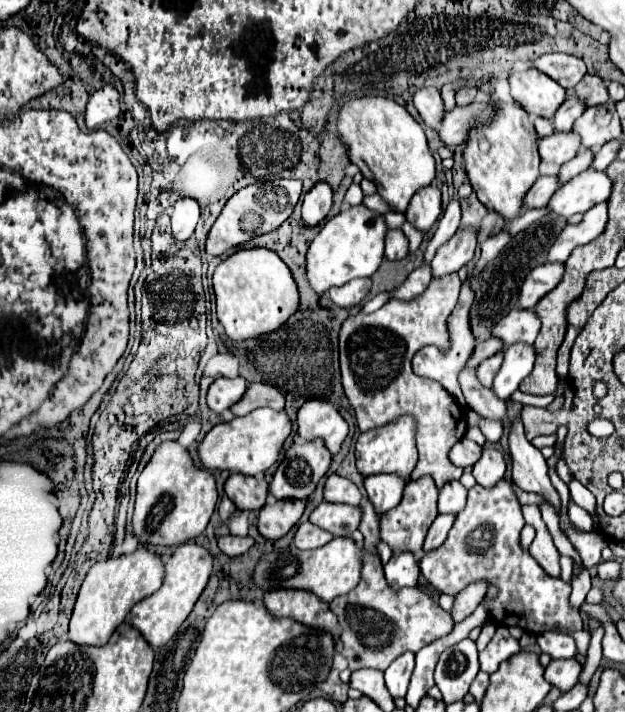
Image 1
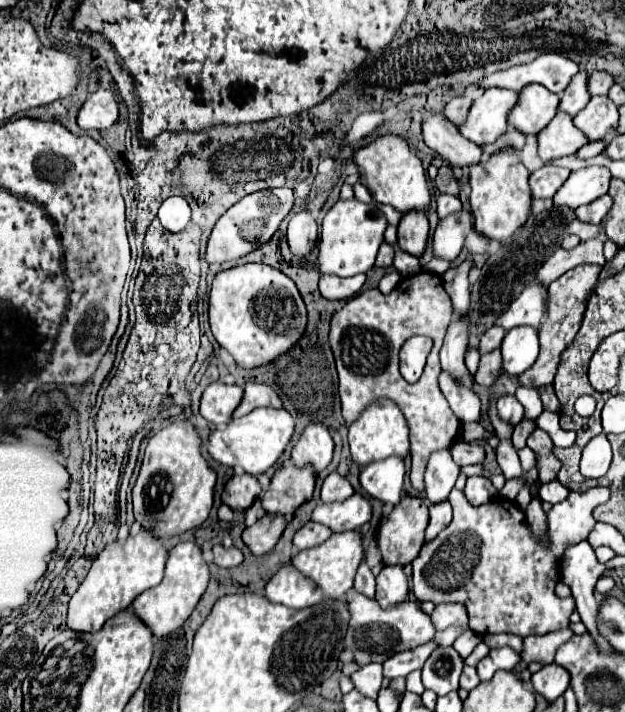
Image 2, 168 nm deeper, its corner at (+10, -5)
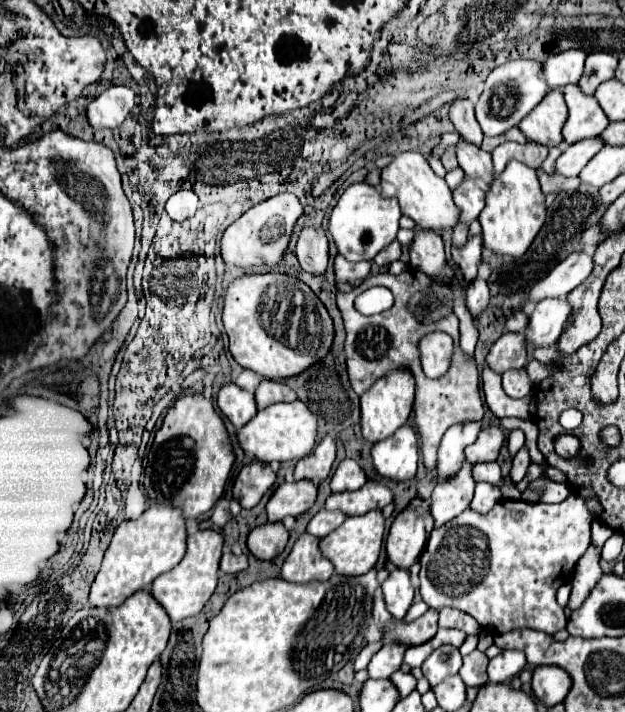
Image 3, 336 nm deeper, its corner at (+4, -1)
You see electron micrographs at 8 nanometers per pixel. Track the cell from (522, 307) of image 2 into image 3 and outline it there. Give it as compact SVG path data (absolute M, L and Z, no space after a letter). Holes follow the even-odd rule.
M575 251L533 287L531 301L539 301L545 297L567 297L569 291L573 291L591 275L591 271L593 255L587 251Z

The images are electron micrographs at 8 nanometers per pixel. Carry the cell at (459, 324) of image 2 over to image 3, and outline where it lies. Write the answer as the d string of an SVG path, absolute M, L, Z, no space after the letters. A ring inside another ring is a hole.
M477 277L467 287L467 309L473 315L473 319L479 317L479 313L487 307L487 303L489 303L487 281L483 281L481 277Z

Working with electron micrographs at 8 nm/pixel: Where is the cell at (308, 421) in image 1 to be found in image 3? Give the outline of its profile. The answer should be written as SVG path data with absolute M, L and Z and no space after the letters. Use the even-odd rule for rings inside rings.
M327 435L321 443L317 443L317 447L315 447L315 451L311 451L311 455L297 461L293 477L295 477L295 481L309 479L315 485L319 485L321 481L325 481L329 477L333 461L335 461L335 439L331 435Z

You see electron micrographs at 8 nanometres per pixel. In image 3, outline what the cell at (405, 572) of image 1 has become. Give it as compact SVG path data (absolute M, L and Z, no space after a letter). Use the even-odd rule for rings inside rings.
M395 569L381 587L387 611L393 615L393 619L403 619L413 603L413 587L409 581L409 573L405 569Z

